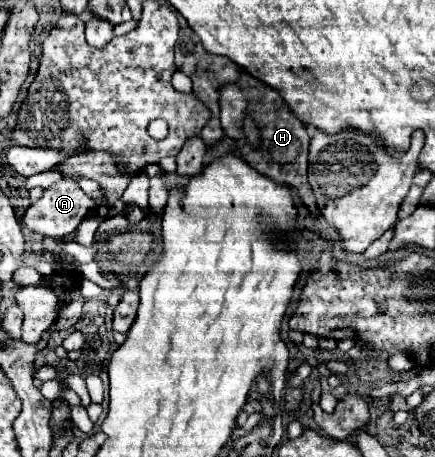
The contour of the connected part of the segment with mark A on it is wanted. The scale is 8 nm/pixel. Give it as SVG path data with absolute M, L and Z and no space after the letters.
M60 180L56 184L52 184L50 188L44 190L42 198L38 202L34 202L34 206L28 210L28 214L22 218L22 224L34 232L40 232L44 236L50 238L64 238L68 234L72 234L78 224L94 210L98 210L102 204L106 204L104 200L94 200L88 194L82 192L82 188L78 186L78 182L74 180Z

